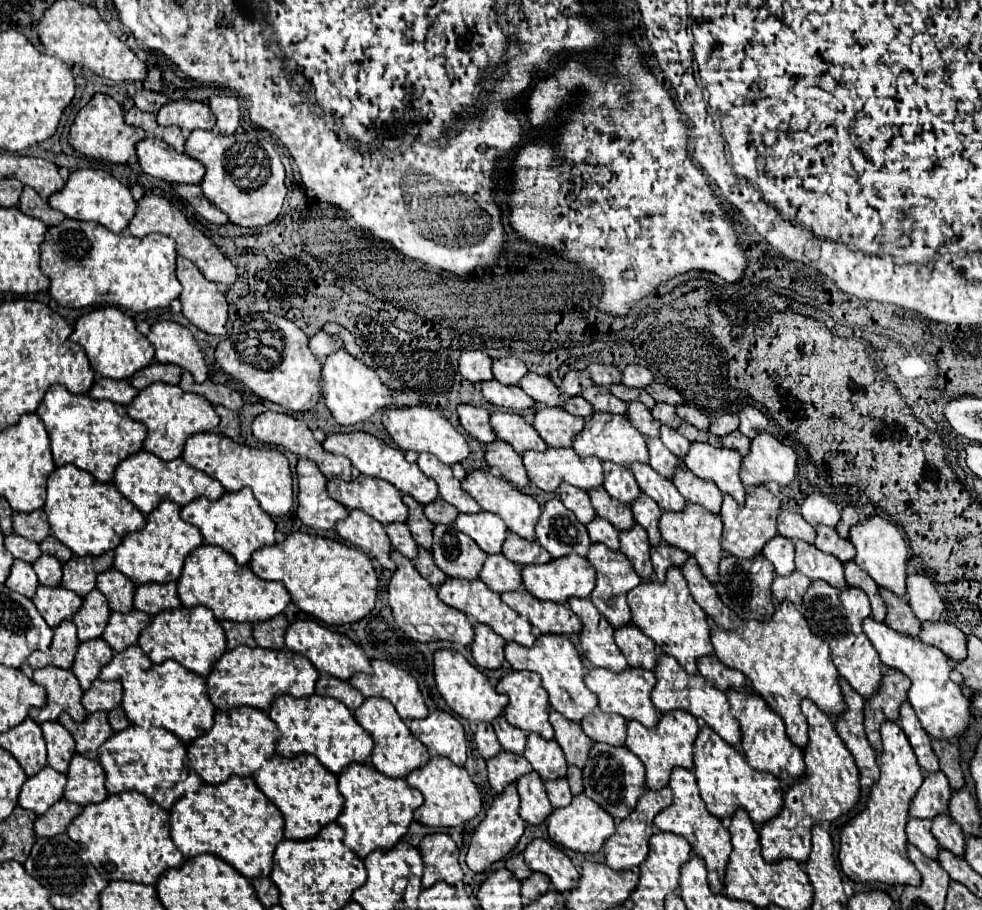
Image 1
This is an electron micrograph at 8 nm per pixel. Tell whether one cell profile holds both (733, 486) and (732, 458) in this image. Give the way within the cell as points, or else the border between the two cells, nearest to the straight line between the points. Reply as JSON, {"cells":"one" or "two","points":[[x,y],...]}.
{"cells":"one","points":[[734,472]]}

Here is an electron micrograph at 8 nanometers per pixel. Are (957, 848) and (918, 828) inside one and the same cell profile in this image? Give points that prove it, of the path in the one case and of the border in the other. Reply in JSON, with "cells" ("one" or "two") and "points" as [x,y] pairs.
{"cells":"two","points":[[931,820],[932,835],[936,837],[941,848]]}

